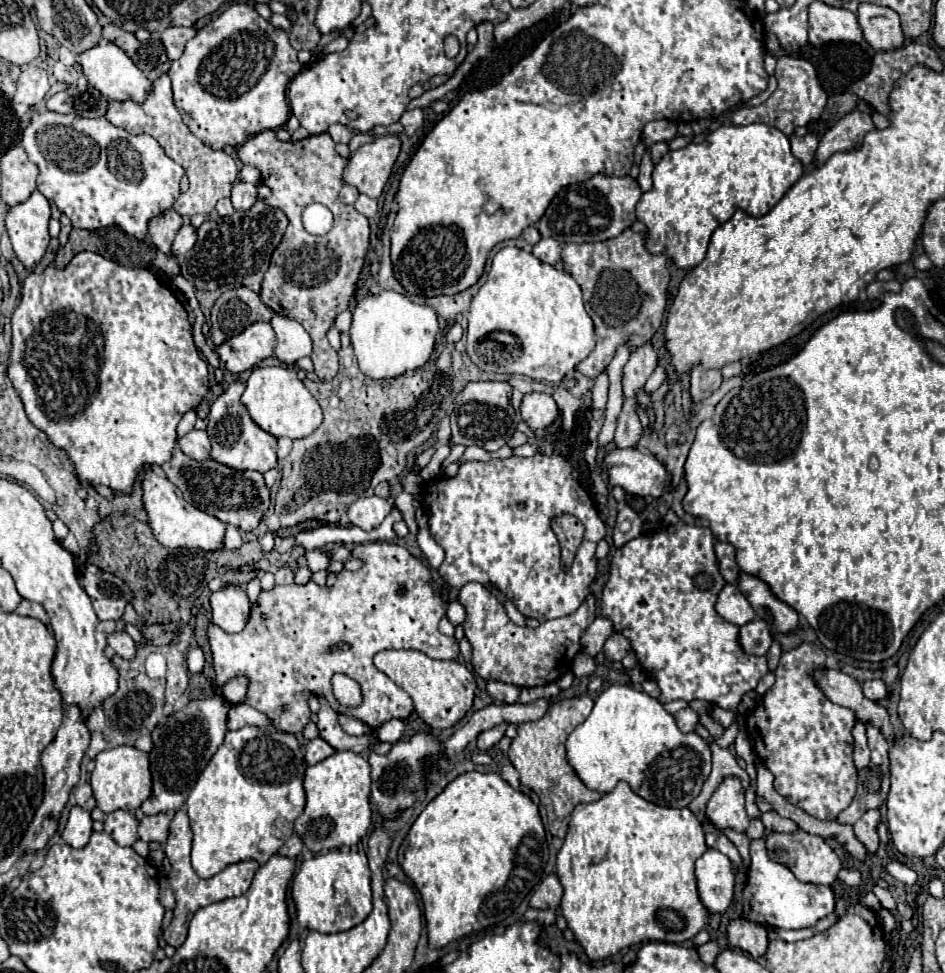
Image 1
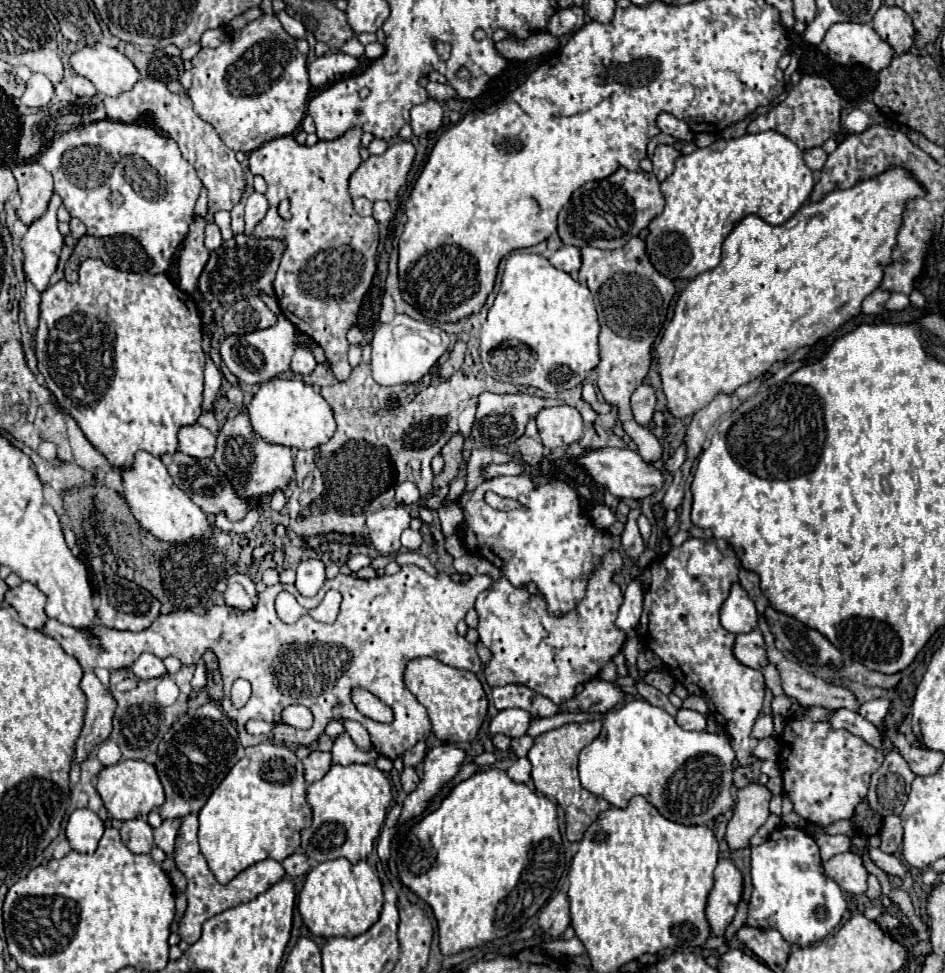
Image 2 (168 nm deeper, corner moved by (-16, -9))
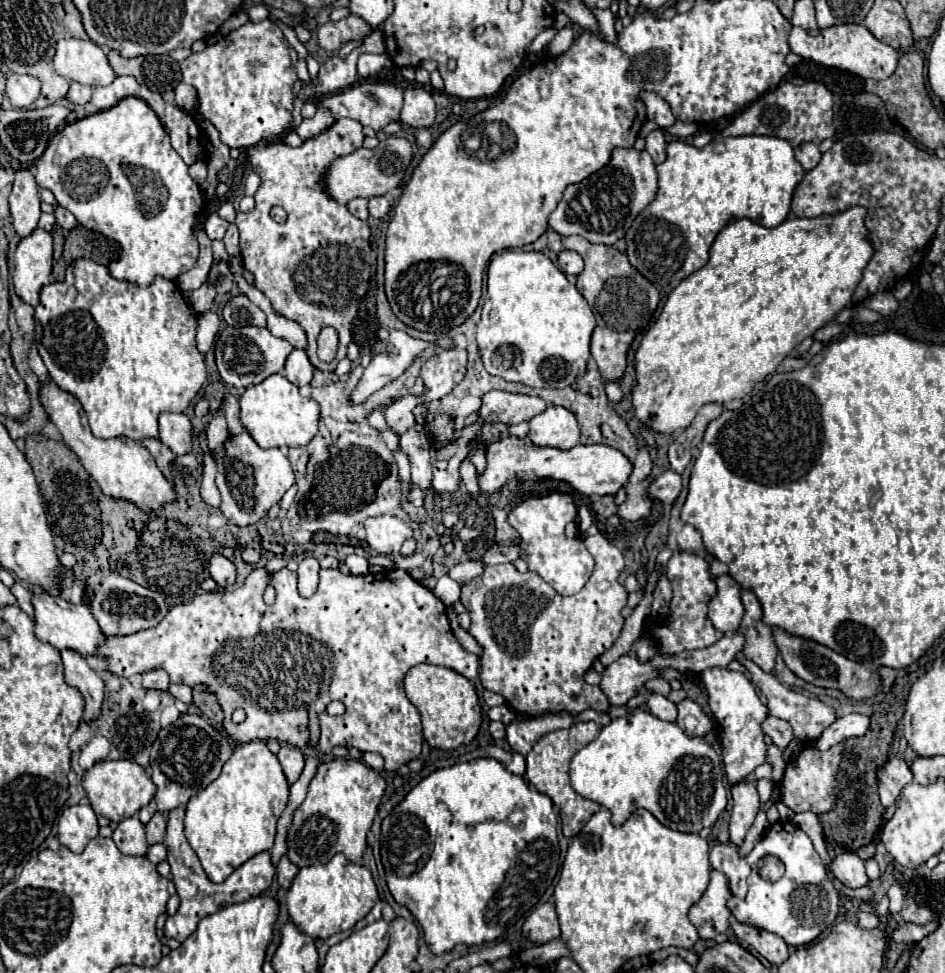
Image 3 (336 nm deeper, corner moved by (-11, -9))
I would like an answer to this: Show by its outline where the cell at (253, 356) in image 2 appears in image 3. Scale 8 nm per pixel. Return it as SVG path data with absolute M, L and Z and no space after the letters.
M227 327L215 343L215 359L221 379L231 387L249 387L265 381L269 375L281 373L287 355L293 351L291 343L269 333L265 327Z

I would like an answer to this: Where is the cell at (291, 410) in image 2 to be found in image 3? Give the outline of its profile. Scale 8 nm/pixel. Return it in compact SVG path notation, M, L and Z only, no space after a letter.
M271 375L259 385L247 387L239 399L241 423L251 433L255 443L263 449L269 447L305 447L319 429L319 403L311 397L303 397L299 389L283 375Z

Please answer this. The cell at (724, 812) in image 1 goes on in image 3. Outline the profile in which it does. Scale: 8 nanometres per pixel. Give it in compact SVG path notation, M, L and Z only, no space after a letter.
M745 779L731 787L731 797L733 797L733 811L729 819L729 833L731 841L735 845L741 845L745 833L749 831L759 813L759 795L755 783Z

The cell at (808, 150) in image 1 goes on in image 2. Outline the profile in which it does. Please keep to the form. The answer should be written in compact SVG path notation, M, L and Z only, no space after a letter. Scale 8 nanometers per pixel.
M814 147L814 149L808 149L808 151L804 151L804 161L806 161L806 165L812 169L812 171L820 171L822 167L824 167L824 163L826 163L826 151L824 149L820 149L820 147Z

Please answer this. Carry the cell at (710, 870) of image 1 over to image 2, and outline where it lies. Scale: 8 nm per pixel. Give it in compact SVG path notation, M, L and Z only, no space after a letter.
M722 859L714 871L714 887L708 895L706 919L714 935L722 937L732 923L736 905L742 897L742 875L730 859Z

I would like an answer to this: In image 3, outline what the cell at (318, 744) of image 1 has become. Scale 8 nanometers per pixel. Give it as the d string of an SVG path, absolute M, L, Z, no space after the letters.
M283 745L281 751L279 751L279 761L283 765L283 771L285 771L285 777L289 783L295 783L305 767L305 755L299 747L287 747Z

